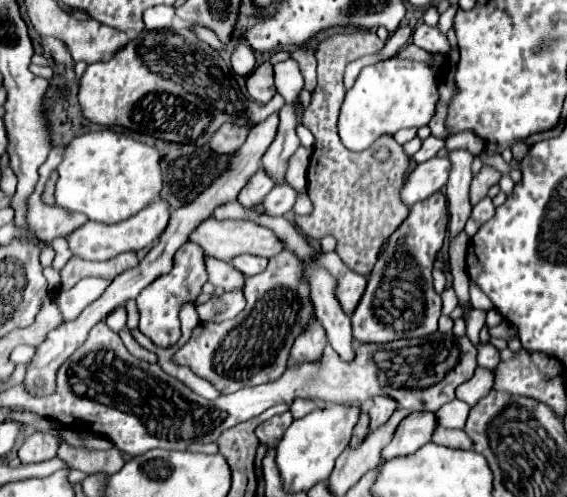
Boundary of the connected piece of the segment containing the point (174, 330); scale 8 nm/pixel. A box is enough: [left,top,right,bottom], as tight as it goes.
[137,242,207,348]

